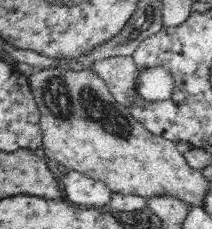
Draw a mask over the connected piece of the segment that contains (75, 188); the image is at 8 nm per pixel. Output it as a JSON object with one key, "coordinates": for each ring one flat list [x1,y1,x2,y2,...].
{"coordinates":[[71,170,63,178,63,188,65,188,67,198,75,204,81,204,81,206,108,204,113,193,104,182,87,178,75,170]]}

